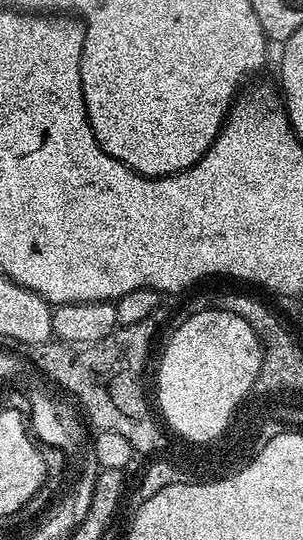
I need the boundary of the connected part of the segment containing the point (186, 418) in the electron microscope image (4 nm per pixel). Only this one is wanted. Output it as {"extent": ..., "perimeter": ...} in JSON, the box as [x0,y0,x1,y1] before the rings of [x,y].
{"extent":[155,307,258,437],"perimeter":[[[214,307],[191,314],[170,335],[157,369],[155,405],[159,413],[169,415],[169,422],[181,433],[188,437],[215,436],[227,413],[232,411],[233,401],[253,381],[258,349],[249,327],[239,315]]]}

